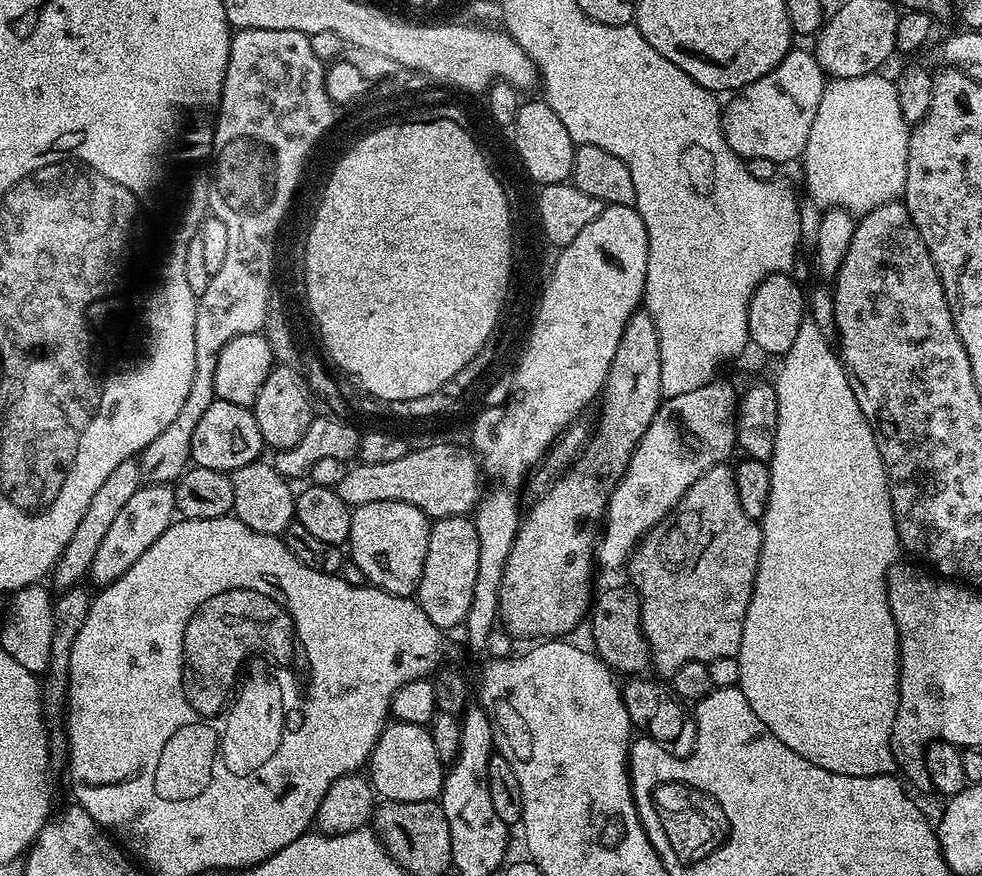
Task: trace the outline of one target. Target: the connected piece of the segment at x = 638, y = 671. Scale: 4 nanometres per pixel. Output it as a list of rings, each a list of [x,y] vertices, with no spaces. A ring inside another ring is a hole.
[[[627,583],[617,588],[608,588],[604,593],[595,597],[590,608],[590,621],[592,620],[592,644],[600,661],[611,668],[613,673],[625,672],[625,677],[636,678],[649,671],[652,662],[652,652],[640,629],[640,595],[635,588]]]

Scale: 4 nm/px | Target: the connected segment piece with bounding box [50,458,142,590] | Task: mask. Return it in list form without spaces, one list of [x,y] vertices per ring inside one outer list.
[[[133,458],[122,462],[98,486],[98,491],[94,493],[94,498],[90,498],[90,506],[86,506],[86,514],[82,514],[82,522],[78,522],[78,527],[74,529],[66,550],[60,556],[60,561],[52,567],[50,573],[51,587],[56,590],[65,588],[75,588],[81,583],[80,580],[89,575],[94,554],[98,554],[98,546],[102,546],[104,535],[110,530],[110,525],[114,523],[114,518],[121,512],[122,506],[126,506],[127,500],[142,487],[142,477],[140,475],[140,461]]]

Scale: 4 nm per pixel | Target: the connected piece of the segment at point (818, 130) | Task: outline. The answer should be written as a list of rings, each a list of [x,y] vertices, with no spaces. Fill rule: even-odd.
[[[872,73],[827,81],[806,150],[800,156],[805,193],[824,210],[844,208],[854,216],[895,203],[905,190],[911,129],[899,107],[893,79]]]

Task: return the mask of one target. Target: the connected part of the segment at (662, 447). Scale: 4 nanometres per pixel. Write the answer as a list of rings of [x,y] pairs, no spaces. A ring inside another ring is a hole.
[[[713,382],[690,390],[690,394],[678,394],[667,397],[654,414],[654,422],[646,426],[646,434],[638,442],[634,454],[628,463],[628,469],[622,474],[608,497],[608,511],[602,521],[602,535],[598,540],[595,559],[604,568],[623,569],[637,544],[662,521],[667,520],[680,504],[680,500],[715,464],[725,463],[732,448],[737,447],[736,417],[738,415],[738,392],[728,384]]]

